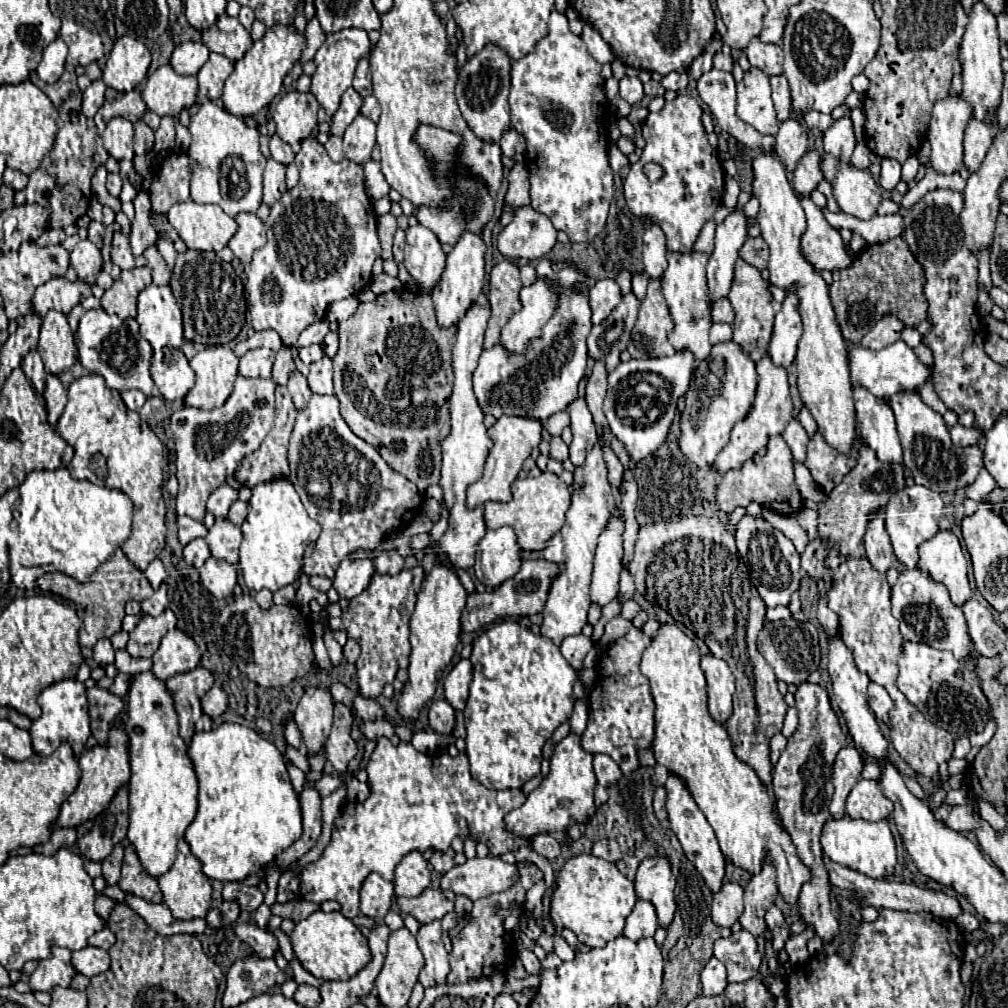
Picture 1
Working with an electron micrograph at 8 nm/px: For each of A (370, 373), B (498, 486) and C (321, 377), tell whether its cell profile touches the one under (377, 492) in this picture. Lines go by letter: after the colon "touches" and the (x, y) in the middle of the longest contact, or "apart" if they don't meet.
A: touches (374, 448)
B: apart
C: touches (323, 393)

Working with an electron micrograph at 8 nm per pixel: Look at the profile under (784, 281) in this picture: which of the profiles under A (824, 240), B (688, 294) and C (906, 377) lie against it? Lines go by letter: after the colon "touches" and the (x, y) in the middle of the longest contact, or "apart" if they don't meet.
A: touches (801, 237)
B: apart
C: touches (848, 367)

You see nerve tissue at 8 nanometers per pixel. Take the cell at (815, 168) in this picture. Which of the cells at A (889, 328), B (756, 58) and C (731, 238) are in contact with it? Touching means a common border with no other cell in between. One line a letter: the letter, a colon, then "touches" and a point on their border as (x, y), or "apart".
A: apart
B: apart
C: apart

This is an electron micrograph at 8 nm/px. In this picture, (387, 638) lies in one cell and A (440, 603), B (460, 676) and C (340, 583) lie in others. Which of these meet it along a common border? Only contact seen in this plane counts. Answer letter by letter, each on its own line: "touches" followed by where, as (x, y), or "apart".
A: touches (409, 621)
B: apart
C: touches (365, 589)

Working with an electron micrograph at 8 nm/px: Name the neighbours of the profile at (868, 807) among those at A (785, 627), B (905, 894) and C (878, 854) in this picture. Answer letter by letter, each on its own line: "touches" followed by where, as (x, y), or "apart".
A: apart
B: apart
C: touches (864, 818)

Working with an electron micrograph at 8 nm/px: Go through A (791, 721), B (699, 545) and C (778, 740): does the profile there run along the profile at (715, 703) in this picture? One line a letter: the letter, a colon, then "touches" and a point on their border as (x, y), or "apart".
A: apart
B: touches (734, 682)
C: apart

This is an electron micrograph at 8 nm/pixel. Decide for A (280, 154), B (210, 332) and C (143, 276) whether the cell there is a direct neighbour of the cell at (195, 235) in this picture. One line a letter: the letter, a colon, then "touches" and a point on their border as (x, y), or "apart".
A: apart
B: touches (202, 250)
C: apart

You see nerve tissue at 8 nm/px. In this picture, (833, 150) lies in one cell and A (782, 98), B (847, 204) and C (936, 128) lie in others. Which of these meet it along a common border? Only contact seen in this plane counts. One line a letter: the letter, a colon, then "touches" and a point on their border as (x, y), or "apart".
A: apart
B: touches (835, 167)
C: apart

